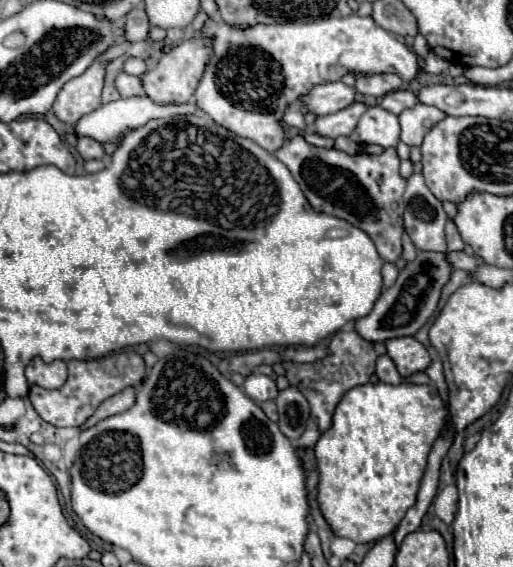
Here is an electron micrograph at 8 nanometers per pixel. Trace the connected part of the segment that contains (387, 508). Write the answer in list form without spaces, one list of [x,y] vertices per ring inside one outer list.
[[[364,384],[348,390],[336,406],[332,428],[326,430],[314,446],[318,462],[318,504],[324,520],[336,536],[350,538],[356,544],[376,542],[396,530],[406,510],[414,506],[426,458],[446,422],[446,406],[436,390],[418,384]]]

